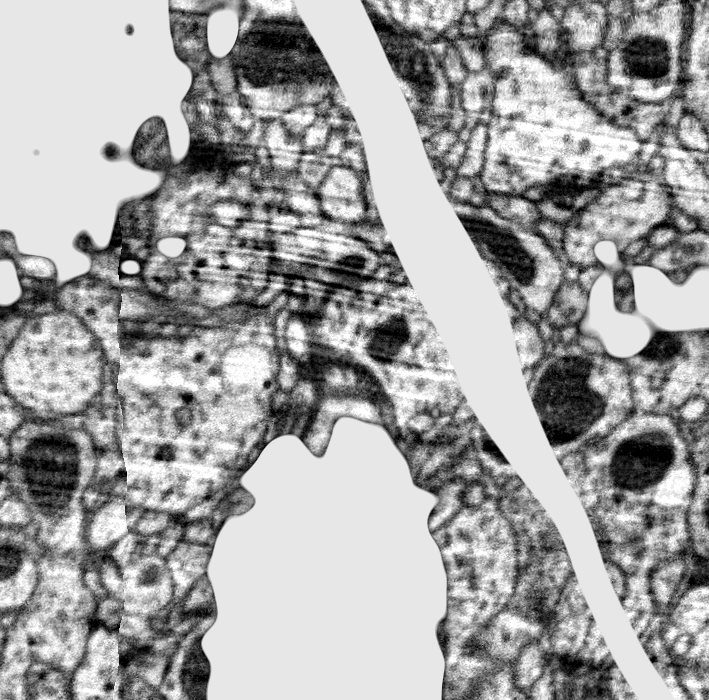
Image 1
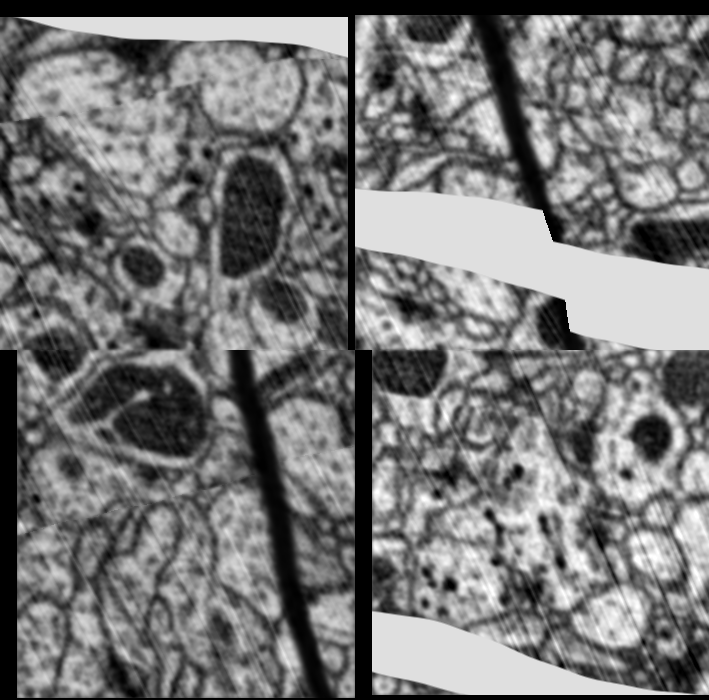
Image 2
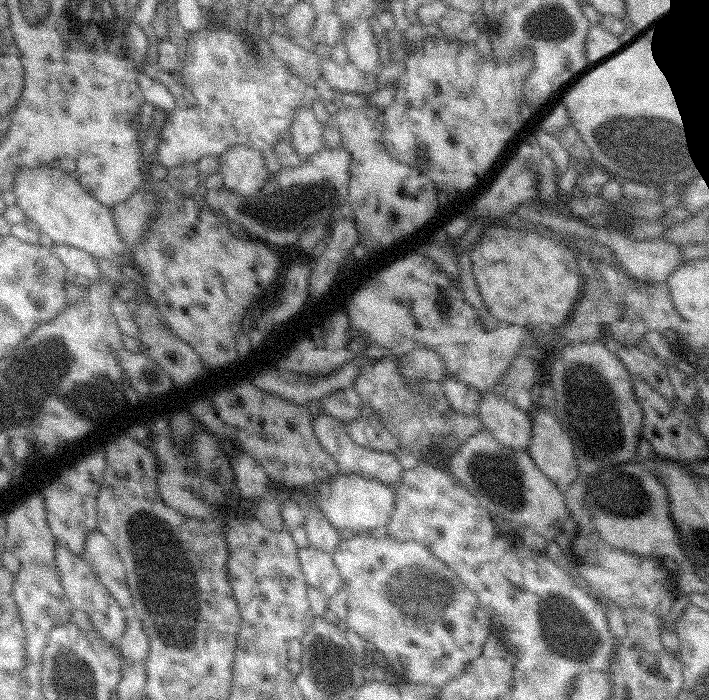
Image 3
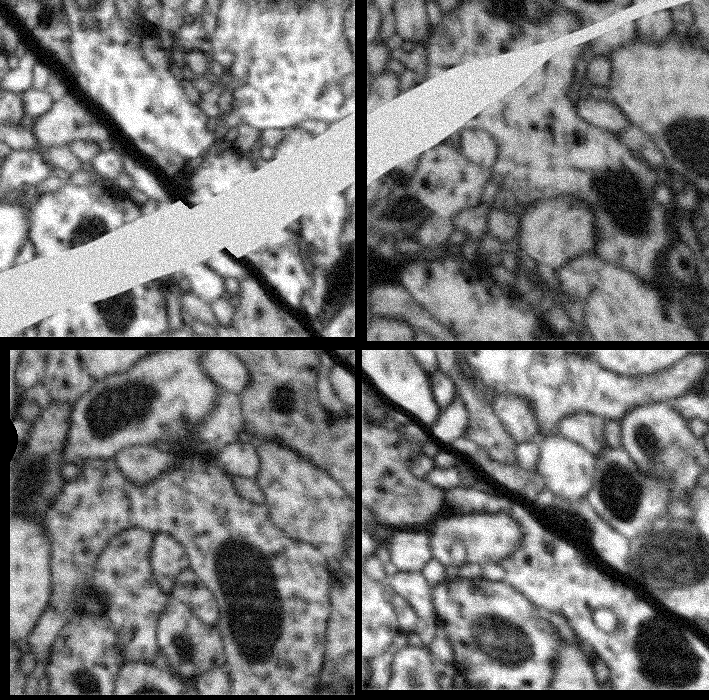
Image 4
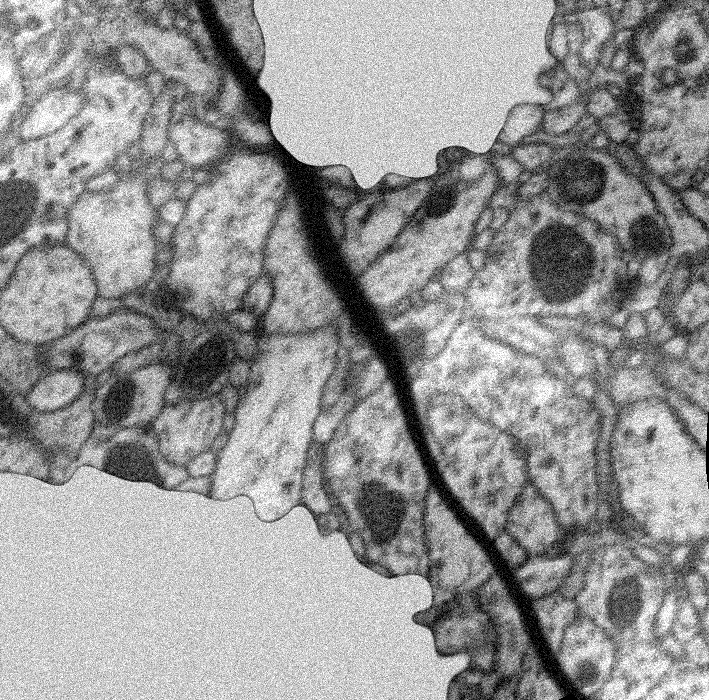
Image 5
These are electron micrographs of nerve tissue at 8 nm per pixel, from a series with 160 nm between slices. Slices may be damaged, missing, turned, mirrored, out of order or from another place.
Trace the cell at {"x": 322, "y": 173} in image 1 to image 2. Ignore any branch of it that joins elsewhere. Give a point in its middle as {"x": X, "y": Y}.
{"x": 690, "y": 174}

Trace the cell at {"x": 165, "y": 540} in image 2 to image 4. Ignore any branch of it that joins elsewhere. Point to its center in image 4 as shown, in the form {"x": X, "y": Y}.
{"x": 168, "y": 560}

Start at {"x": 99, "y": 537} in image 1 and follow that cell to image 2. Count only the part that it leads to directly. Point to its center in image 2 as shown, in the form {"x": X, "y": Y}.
{"x": 183, "y": 238}

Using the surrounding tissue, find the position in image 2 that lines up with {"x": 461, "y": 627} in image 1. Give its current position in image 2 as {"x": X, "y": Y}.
{"x": 259, "y": 618}

